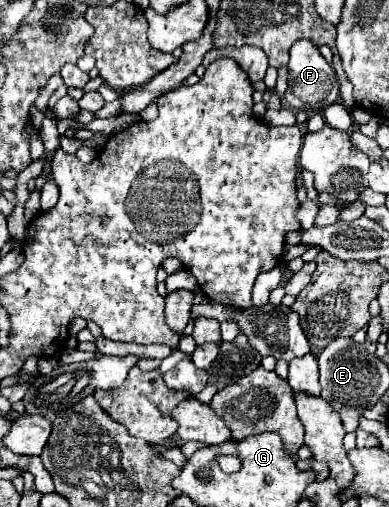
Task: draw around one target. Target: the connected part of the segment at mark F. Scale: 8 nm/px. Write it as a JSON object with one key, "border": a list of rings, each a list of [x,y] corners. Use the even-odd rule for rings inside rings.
{"border":[[[298,40],[290,48],[288,90],[284,94],[286,104],[298,110],[306,110],[306,112],[322,112],[326,106],[334,104],[338,96],[340,96],[340,84],[338,84],[334,68],[324,60],[318,46],[310,44],[310,40]]]}

